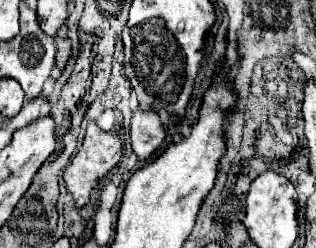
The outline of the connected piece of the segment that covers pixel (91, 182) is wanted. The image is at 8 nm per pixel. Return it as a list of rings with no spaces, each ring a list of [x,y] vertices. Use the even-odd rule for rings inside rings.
[[[90,121],[88,129],[86,129],[86,137],[82,141],[82,147],[78,149],[72,163],[64,171],[64,181],[66,181],[66,187],[76,201],[76,207],[84,207],[90,201],[92,191],[106,177],[106,173],[116,167],[116,163],[120,159],[122,159],[122,141],[120,141],[120,137],[114,135],[114,133],[102,131],[94,121]]]

